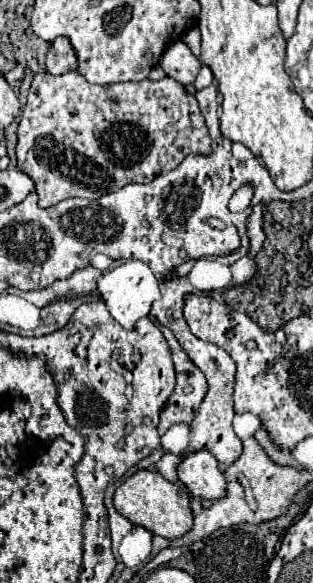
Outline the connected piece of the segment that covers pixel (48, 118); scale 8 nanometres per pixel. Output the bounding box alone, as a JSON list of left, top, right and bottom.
[16,70,210,208]

